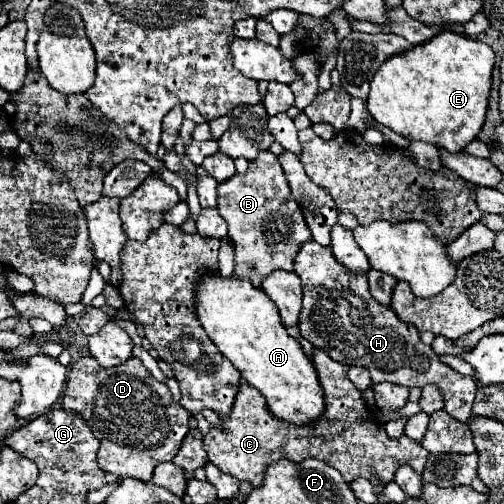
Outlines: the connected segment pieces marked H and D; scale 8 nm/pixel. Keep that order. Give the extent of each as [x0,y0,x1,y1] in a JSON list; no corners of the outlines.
[[294,240,476,422],[62,356,190,482]]

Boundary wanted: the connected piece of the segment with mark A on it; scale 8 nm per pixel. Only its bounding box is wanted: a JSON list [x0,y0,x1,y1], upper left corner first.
[196,276,326,424]

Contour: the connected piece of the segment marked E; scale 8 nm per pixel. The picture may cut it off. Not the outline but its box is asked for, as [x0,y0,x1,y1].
[368,30,494,152]

